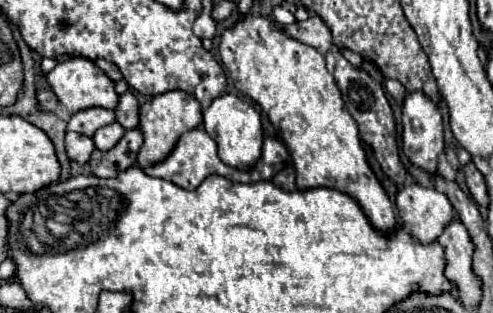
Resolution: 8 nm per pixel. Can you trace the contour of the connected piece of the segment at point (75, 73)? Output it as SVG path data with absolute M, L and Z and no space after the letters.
M70 58L70 60L56 64L56 68L46 74L46 82L52 88L52 92L56 94L58 102L64 104L70 114L76 114L86 108L114 110L118 104L118 94L114 92L114 82L110 82L106 78L106 74L94 62L90 62L86 58Z

